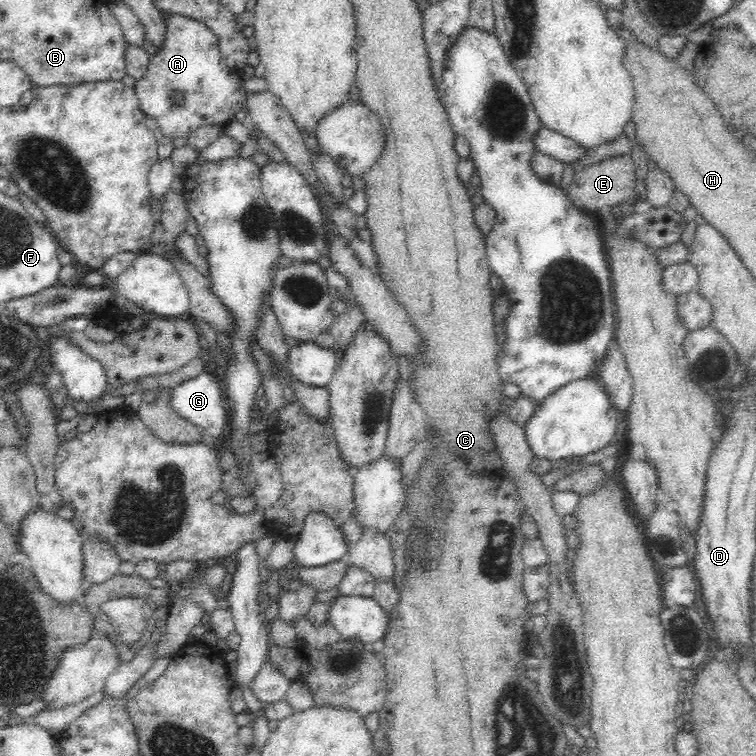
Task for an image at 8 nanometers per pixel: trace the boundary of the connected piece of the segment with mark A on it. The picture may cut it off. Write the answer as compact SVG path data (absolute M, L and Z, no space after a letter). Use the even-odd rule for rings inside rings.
M160 12L160 17L166 23L166 34L164 40L158 47L150 48L150 58L148 60L148 70L142 78L138 78L134 84L134 90L142 112L146 116L151 116L157 120L164 136L175 139L176 137L186 138L197 128L205 124L220 125L222 128L234 119L234 114L244 107L244 91L240 84L241 75L239 70L231 69L220 57L218 39L210 28L204 26L196 20L186 18L178 14L164 14ZM176 90L176 94L184 94L185 98L181 106L170 104L170 92Z

